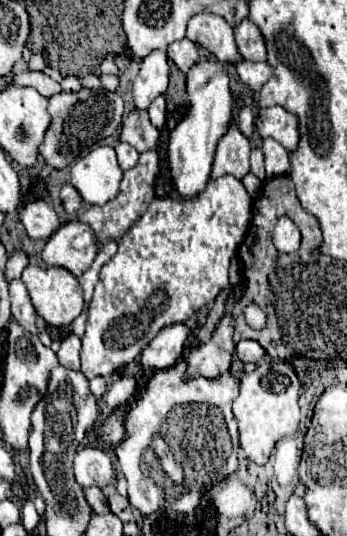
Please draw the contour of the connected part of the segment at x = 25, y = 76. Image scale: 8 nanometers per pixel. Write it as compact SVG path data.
M40 71L20 73L20 75L16 77L16 85L30 85L30 87L34 87L42 97L52 97L52 95L56 95L56 93L62 91L60 83L52 81L50 77L46 77L46 75L40 73Z

